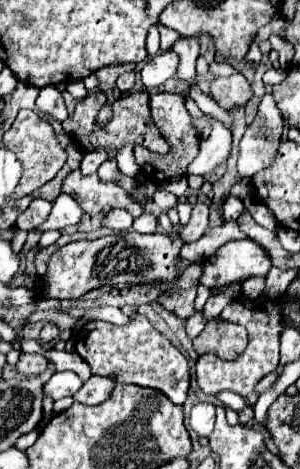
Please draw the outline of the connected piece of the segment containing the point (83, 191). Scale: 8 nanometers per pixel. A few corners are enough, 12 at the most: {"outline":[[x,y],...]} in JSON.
{"outline":[[74,170],[64,180],[88,216],[124,208],[134,218],[144,208],[120,186]]}

